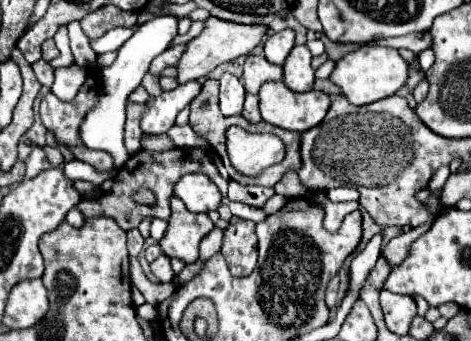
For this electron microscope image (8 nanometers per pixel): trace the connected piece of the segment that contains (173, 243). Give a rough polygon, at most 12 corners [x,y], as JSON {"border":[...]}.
{"border":[[180,197],[160,239],[162,253],[194,263],[214,229],[206,213],[192,213]]}

